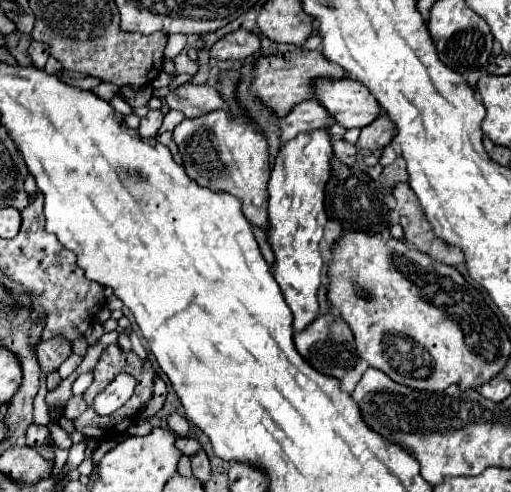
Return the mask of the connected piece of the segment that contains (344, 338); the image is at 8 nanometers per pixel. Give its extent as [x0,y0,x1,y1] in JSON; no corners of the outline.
[294,315,358,381]

